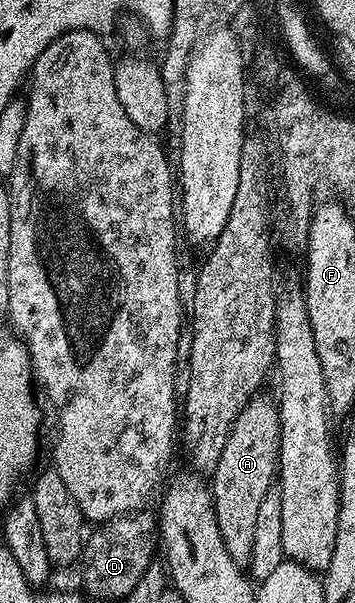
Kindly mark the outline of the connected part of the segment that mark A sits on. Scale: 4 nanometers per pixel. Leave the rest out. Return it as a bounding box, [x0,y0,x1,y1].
[209,394,279,566]

